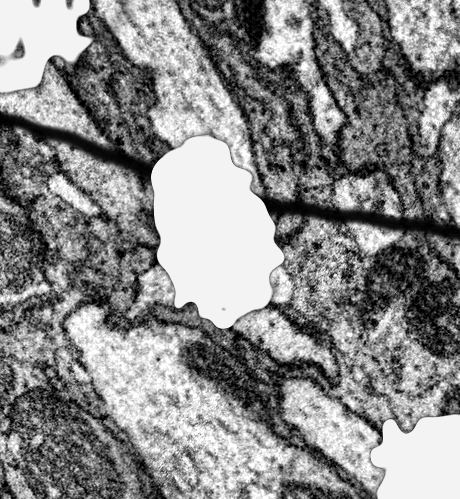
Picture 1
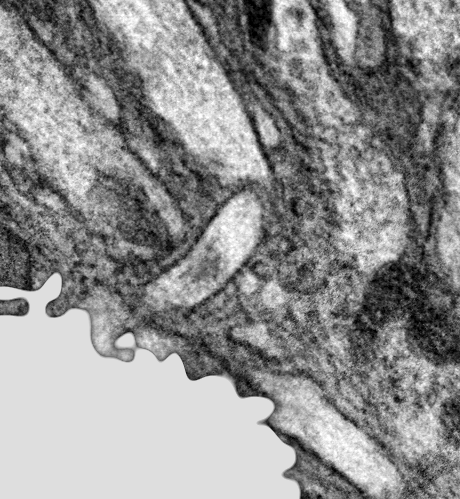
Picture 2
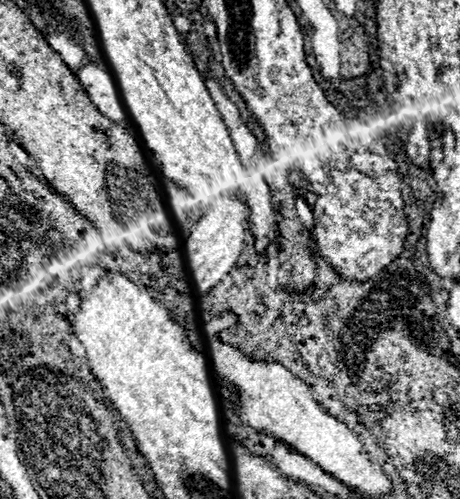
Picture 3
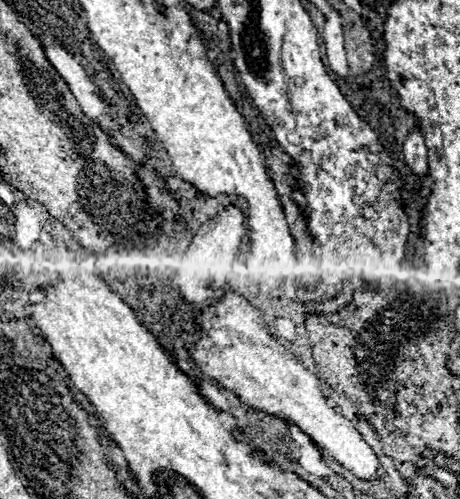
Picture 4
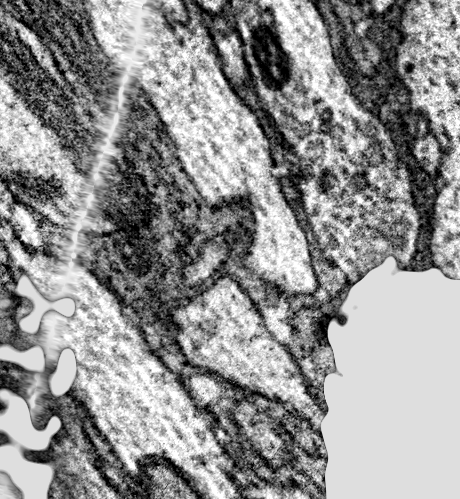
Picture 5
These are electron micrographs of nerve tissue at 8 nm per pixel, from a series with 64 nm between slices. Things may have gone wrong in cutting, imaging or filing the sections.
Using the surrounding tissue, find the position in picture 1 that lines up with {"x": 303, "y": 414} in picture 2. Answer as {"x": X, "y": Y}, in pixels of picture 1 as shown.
{"x": 304, "y": 405}

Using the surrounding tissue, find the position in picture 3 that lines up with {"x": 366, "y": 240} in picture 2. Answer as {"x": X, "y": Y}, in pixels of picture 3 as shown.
{"x": 356, "y": 242}

